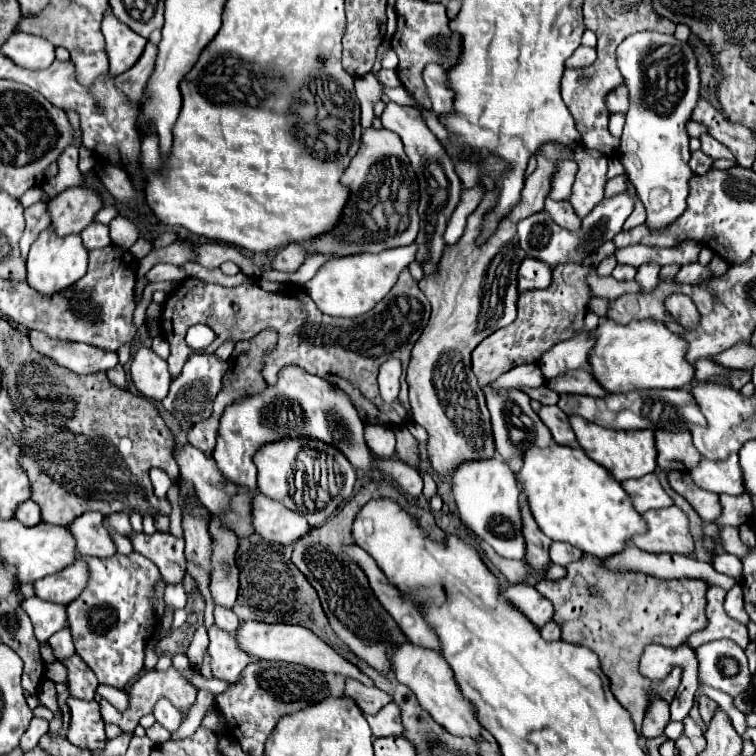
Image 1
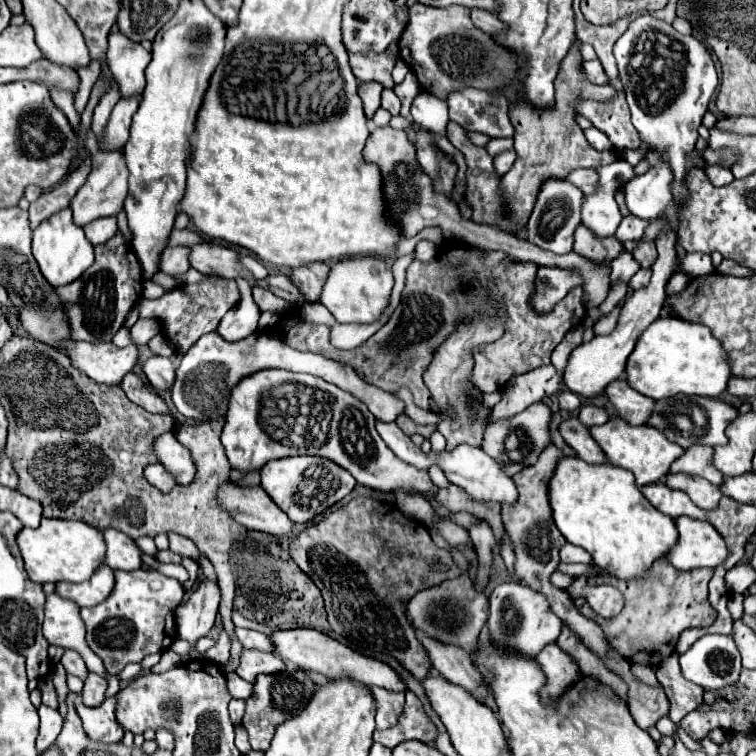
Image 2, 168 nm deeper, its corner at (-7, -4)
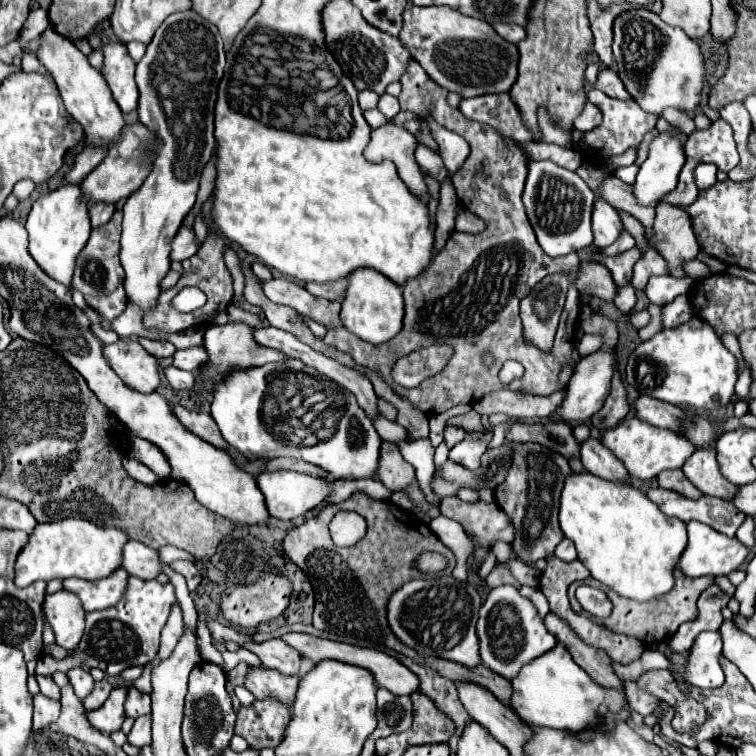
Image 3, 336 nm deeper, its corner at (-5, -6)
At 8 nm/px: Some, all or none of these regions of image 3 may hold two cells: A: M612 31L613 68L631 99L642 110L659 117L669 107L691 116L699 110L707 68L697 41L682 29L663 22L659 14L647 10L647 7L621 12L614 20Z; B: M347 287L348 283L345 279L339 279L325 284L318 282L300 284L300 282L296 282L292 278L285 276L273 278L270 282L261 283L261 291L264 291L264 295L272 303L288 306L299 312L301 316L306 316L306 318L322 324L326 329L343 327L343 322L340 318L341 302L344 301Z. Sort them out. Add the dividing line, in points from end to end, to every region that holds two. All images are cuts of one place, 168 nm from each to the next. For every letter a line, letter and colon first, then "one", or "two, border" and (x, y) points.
A: one
B: two, border (304, 284), (312, 294), (340, 302)

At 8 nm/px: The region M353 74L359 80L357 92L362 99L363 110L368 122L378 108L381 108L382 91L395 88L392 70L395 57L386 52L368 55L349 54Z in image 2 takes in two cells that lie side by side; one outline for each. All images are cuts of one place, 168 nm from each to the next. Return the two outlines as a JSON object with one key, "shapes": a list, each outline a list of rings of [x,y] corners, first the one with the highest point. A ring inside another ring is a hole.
{"shapes":[[[[386,52],[371,53],[368,55],[349,54],[349,63],[356,79],[362,82],[374,81],[385,89],[395,88],[392,70],[395,57]]],[[[359,81],[357,92],[362,99],[363,110],[368,122],[372,123],[372,118],[378,108],[381,108],[382,91],[385,88],[374,81]]]]}

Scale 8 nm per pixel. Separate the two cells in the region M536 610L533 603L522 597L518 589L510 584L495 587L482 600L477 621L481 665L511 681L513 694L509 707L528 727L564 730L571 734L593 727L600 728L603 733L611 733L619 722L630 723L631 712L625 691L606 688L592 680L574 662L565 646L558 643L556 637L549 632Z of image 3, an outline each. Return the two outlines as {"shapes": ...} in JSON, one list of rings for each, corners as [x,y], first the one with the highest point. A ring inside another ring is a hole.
{"shapes":[[[[503,584],[490,590],[487,596],[482,600],[482,605],[479,611],[477,621],[477,636],[479,638],[479,656],[481,665],[490,668],[496,675],[511,681],[518,676],[522,666],[546,654],[548,650],[554,648],[557,644],[557,639],[552,635],[544,625],[544,621],[540,618],[537,609],[533,603],[522,597],[514,586]]],[[[558,642],[556,646],[548,650],[546,654],[542,654],[542,656],[522,666],[518,676],[511,680],[511,686],[513,694],[510,699],[509,707],[516,712],[516,715],[518,715],[528,727],[564,730],[571,734],[598,727],[603,733],[611,733],[619,722],[631,722],[631,712],[625,691],[615,688],[606,688],[604,685],[596,683],[581,666],[578,666],[578,664],[574,662],[572,655],[566,651],[565,646]]]]}

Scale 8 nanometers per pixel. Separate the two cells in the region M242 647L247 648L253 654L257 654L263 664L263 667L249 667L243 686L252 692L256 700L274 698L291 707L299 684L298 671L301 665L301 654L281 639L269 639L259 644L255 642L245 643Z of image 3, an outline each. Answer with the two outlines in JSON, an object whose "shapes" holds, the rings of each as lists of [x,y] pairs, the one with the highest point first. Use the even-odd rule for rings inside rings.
{"shapes":[[[[269,639],[261,643],[245,643],[243,648],[260,657],[263,668],[298,677],[301,654],[281,639]]],[[[249,667],[243,686],[252,692],[256,700],[274,698],[291,707],[294,703],[298,684],[298,677],[284,676],[284,674],[268,668]]]]}

